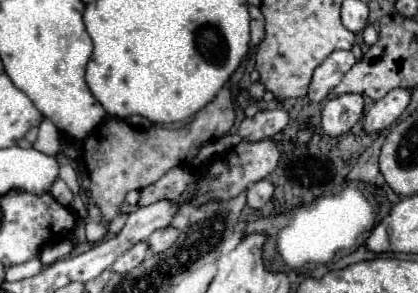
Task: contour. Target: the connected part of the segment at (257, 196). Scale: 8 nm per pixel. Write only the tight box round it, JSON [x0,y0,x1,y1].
[246,180,274,210]

